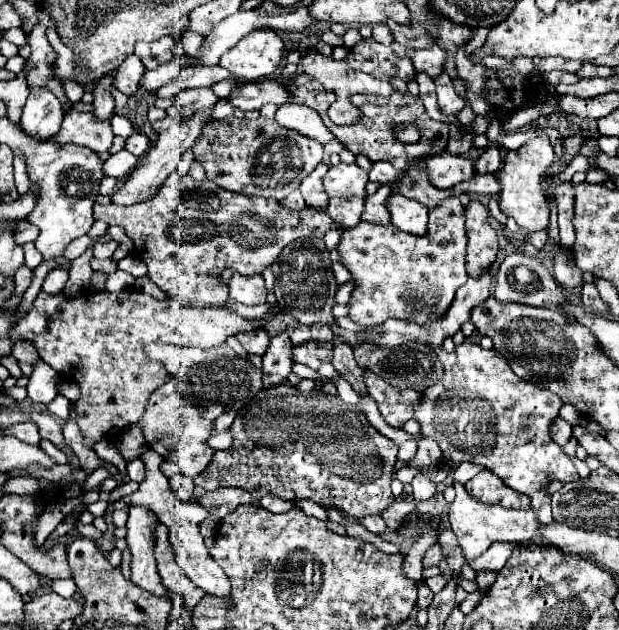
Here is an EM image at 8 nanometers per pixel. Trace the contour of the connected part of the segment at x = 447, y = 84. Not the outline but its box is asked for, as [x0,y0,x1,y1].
[436,72,466,116]

